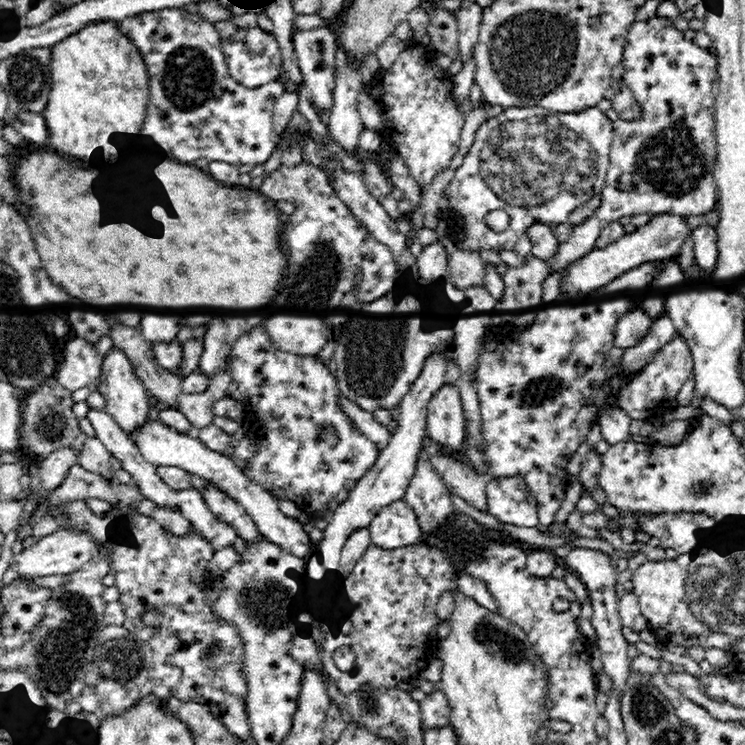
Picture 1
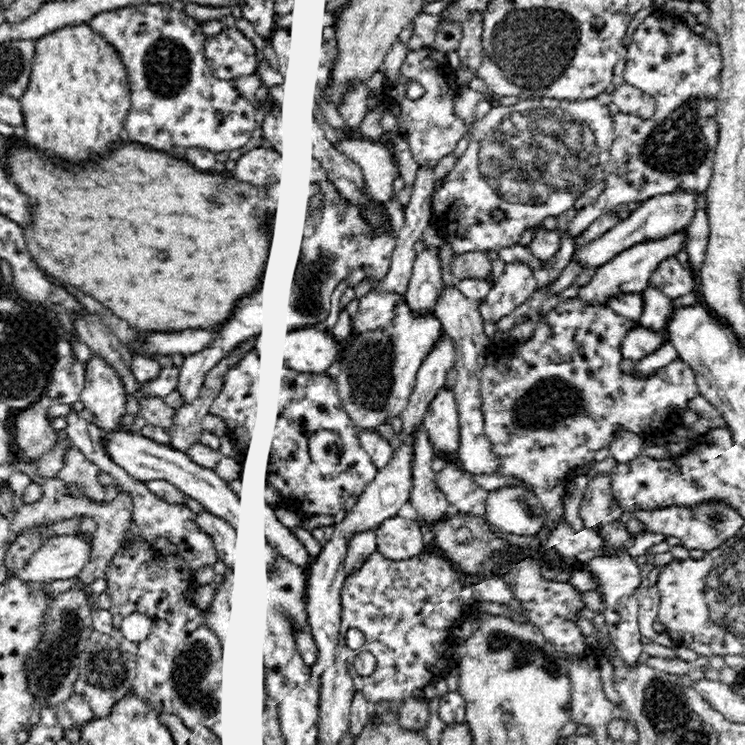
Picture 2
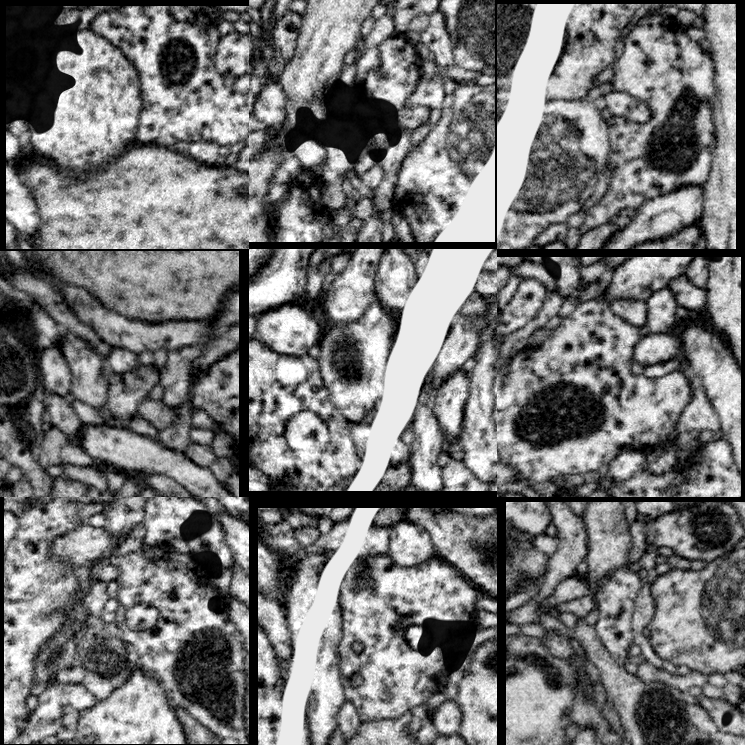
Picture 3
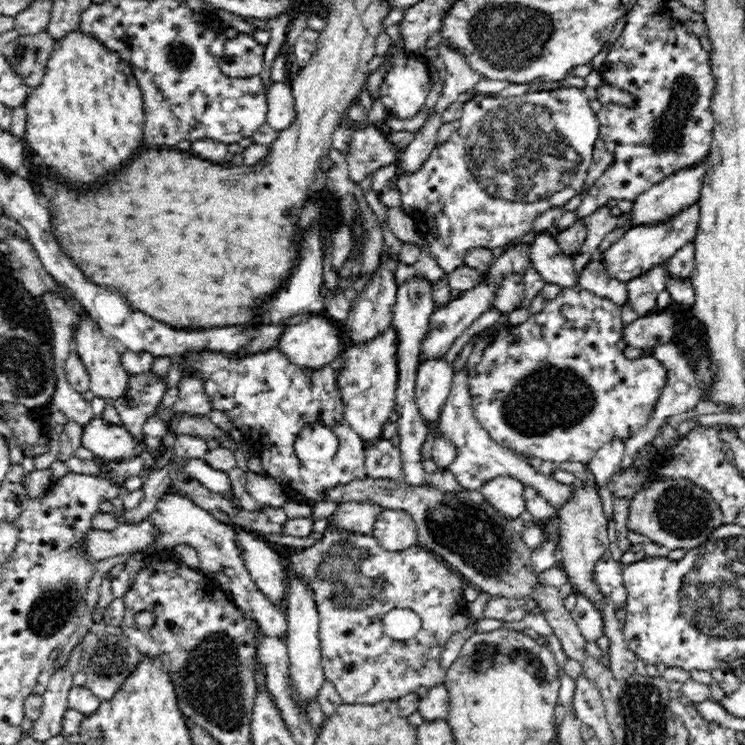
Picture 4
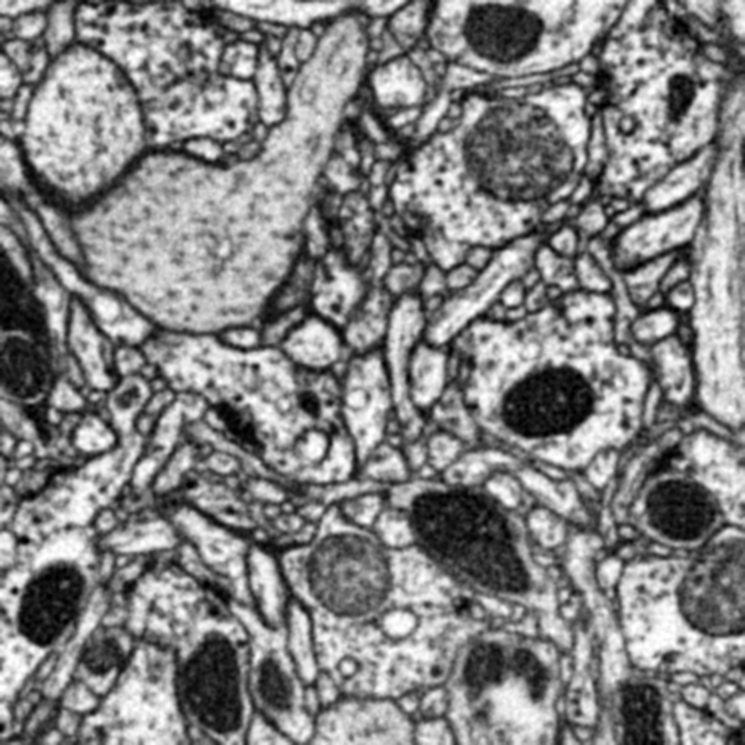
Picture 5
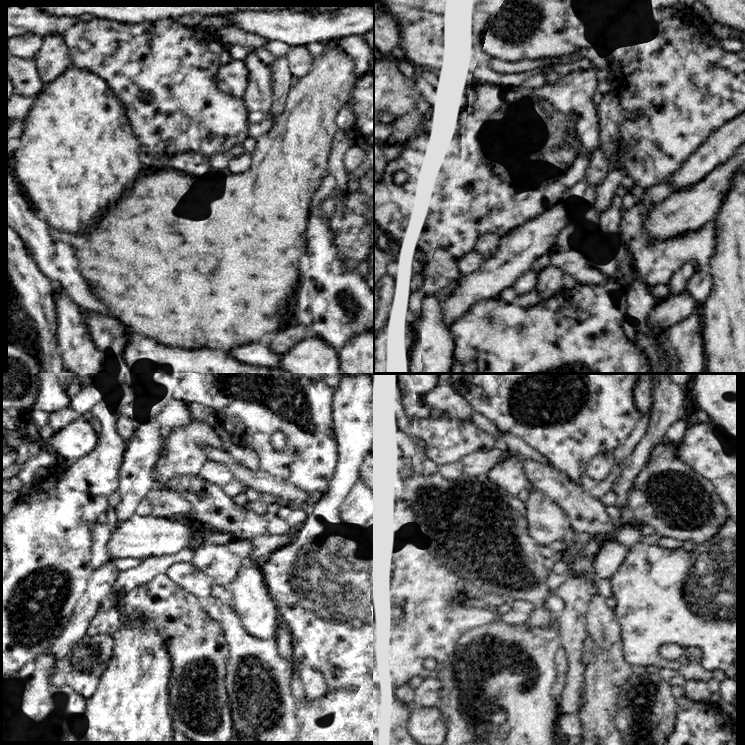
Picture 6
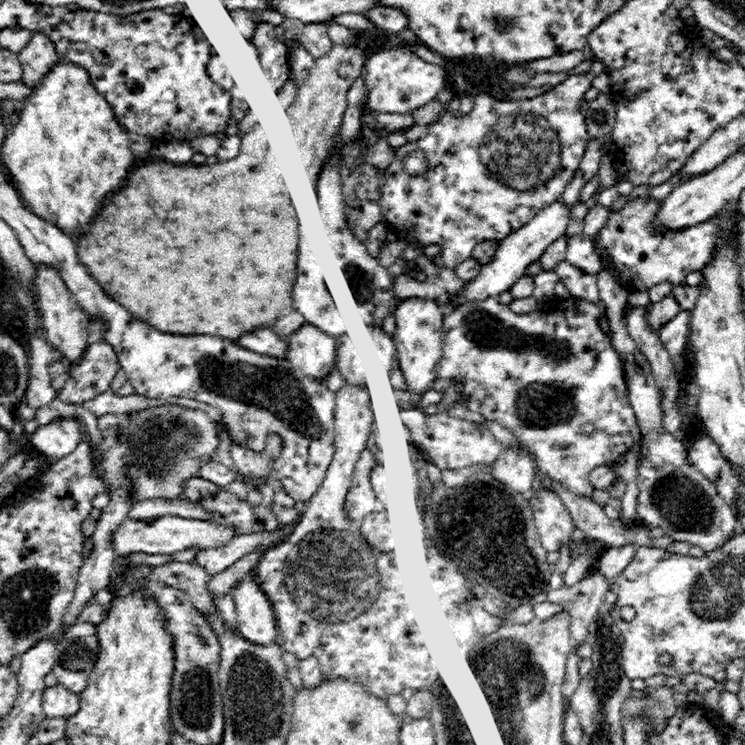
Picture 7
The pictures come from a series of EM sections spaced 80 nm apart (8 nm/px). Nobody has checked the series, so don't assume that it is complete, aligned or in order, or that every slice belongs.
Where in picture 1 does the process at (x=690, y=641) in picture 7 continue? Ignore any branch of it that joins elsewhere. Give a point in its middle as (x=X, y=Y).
(x=743, y=589)

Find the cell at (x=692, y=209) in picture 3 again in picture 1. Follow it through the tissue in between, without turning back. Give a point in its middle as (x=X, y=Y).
(x=662, y=238)

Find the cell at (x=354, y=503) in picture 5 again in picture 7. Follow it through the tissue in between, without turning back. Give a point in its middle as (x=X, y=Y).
(x=361, y=500)

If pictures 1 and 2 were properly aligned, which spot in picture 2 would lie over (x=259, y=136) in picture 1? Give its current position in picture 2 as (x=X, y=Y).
(x=239, y=127)

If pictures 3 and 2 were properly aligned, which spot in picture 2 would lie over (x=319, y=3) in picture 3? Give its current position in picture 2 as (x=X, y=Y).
(x=348, y=20)

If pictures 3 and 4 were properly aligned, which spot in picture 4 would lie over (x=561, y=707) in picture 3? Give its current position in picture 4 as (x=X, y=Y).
(x=547, y=700)

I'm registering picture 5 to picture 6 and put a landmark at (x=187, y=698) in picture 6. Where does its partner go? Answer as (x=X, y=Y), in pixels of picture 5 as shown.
(x=200, y=693)

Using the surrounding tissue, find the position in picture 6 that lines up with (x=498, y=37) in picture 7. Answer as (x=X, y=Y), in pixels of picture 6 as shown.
(x=503, y=31)

